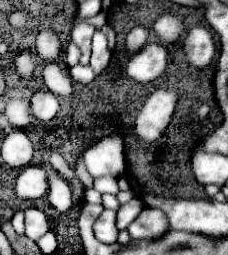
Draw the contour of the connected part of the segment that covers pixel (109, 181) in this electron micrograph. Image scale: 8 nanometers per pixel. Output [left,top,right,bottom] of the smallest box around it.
[93,176,119,194]

